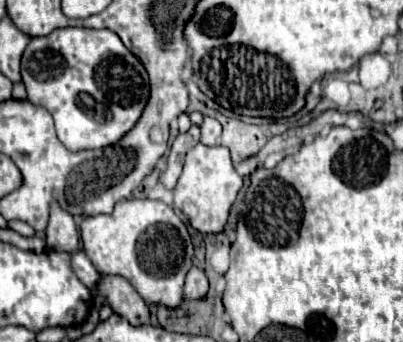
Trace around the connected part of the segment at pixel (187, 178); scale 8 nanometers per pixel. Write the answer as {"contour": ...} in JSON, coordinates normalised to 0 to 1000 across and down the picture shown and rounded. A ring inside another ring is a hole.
{"contour":[[[486,421],[462,450],[457,497],[432,550],[432,602],[442,614],[452,614],[452,626],[467,637],[471,661],[486,667],[491,678],[501,678],[501,684],[551,678],[571,602],[586,585],[586,567],[596,550],[600,550],[600,520],[591,515],[591,503],[576,485],[571,439],[556,427]]]}

